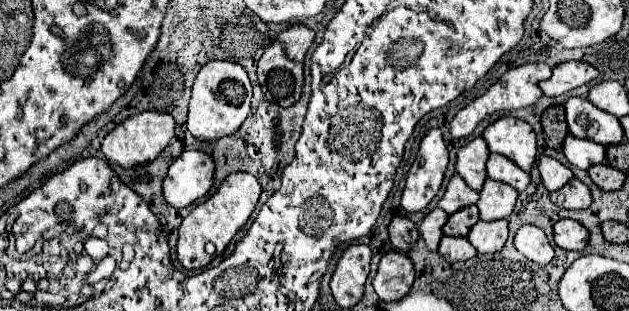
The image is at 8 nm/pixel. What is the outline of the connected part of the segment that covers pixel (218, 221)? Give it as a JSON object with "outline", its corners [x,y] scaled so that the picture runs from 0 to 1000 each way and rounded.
{"outline":[[[391,553],[366,559],[337,637],[331,637],[324,656],[312,662],[289,707],[289,727],[283,740],[283,842],[296,868],[315,868],[315,862],[331,855],[337,842],[337,823],[324,810],[324,791],[331,778],[337,778],[343,791],[343,817],[353,817],[359,804],[359,791],[366,785],[366,772],[372,765],[372,752],[397,701],[410,637],[413,637],[413,617],[417,617],[417,605],[401,559],[391,559]]]}

